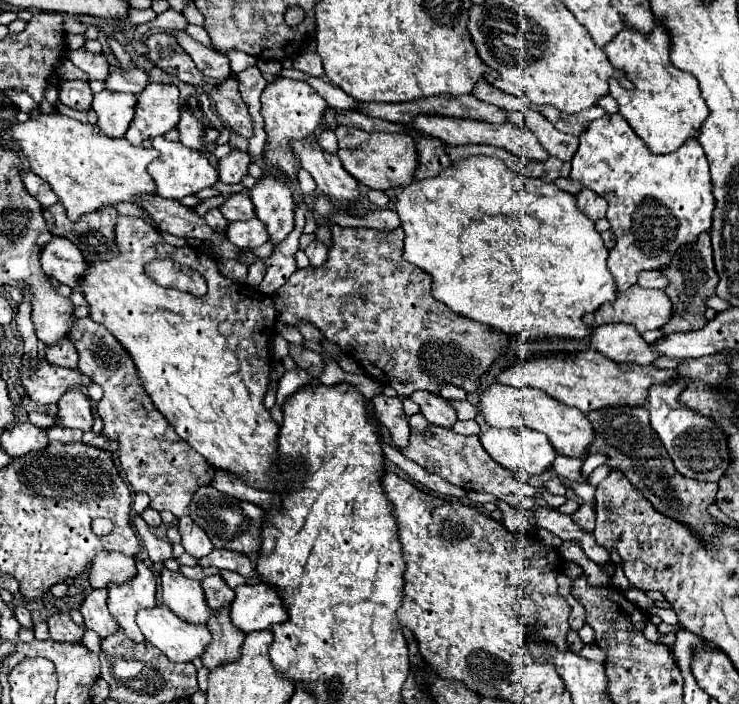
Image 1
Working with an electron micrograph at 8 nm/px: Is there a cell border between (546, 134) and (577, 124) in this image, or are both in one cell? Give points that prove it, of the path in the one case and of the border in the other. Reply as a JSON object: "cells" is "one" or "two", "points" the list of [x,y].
{"cells":"two","points":[[533,108],[539,114],[545,116],[559,132],[579,137]]}

